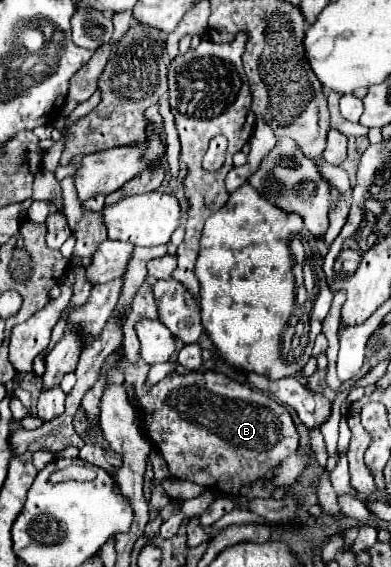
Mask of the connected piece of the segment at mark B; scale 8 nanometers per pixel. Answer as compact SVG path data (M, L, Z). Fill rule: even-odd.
M120 354L106 358L98 380L80 402L86 420L96 428L100 428L100 398L110 366L122 368L124 386L134 388L146 438L154 450L160 450L172 474L182 480L202 484L210 490L224 490L226 494L238 494L240 486L268 478L270 470L300 446L300 436L290 412L268 394L252 390L250 384L236 382L222 372L194 370L184 374L176 372L154 386L146 386L150 364L142 358L132 364Z

